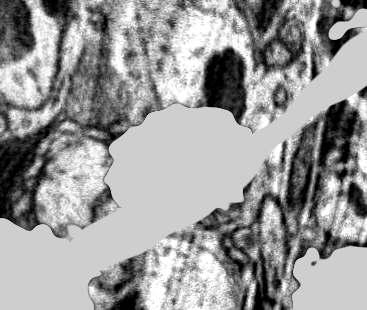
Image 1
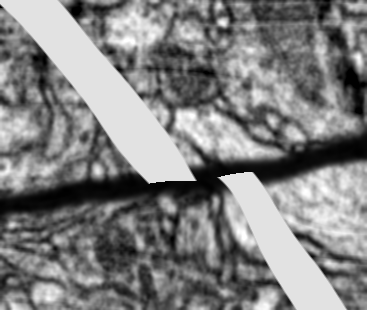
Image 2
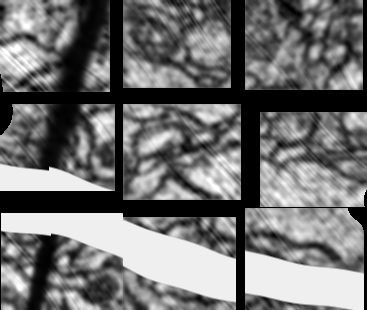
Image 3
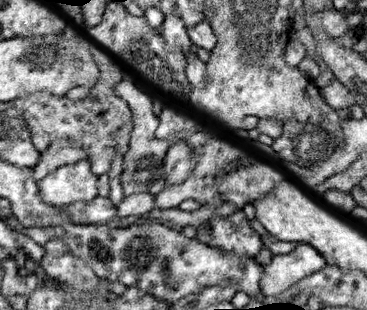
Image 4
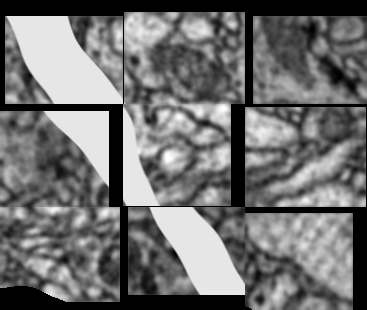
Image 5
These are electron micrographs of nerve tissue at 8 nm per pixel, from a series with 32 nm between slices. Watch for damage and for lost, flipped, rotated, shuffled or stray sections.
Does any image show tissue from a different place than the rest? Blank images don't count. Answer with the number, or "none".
1

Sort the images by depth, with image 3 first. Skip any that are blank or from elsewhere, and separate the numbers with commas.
3, 2, 5, 4

